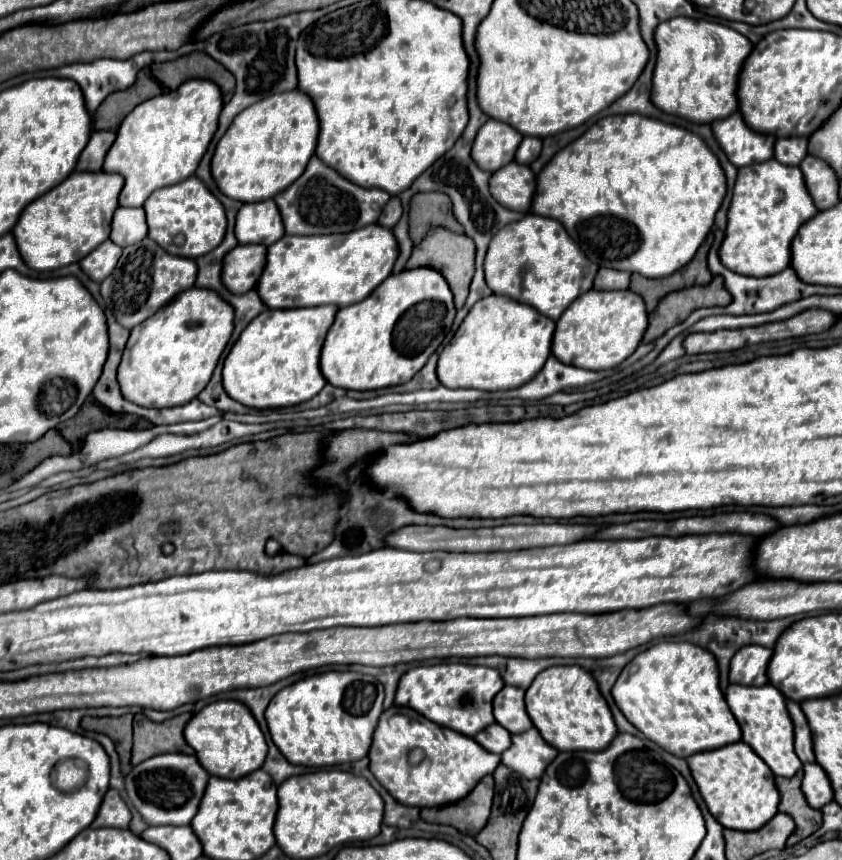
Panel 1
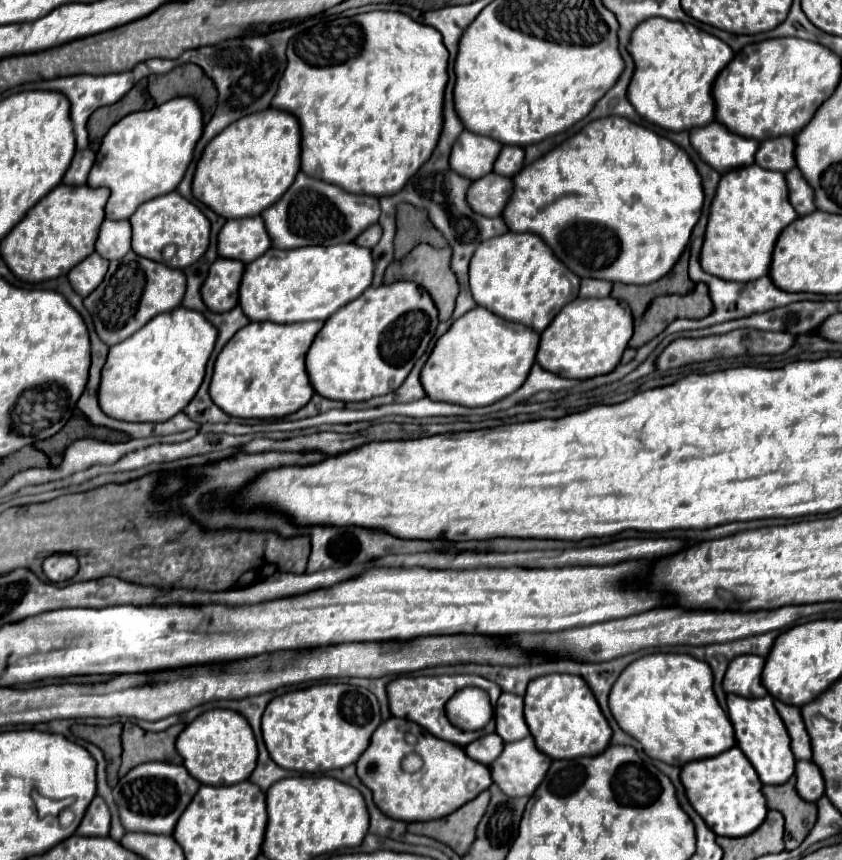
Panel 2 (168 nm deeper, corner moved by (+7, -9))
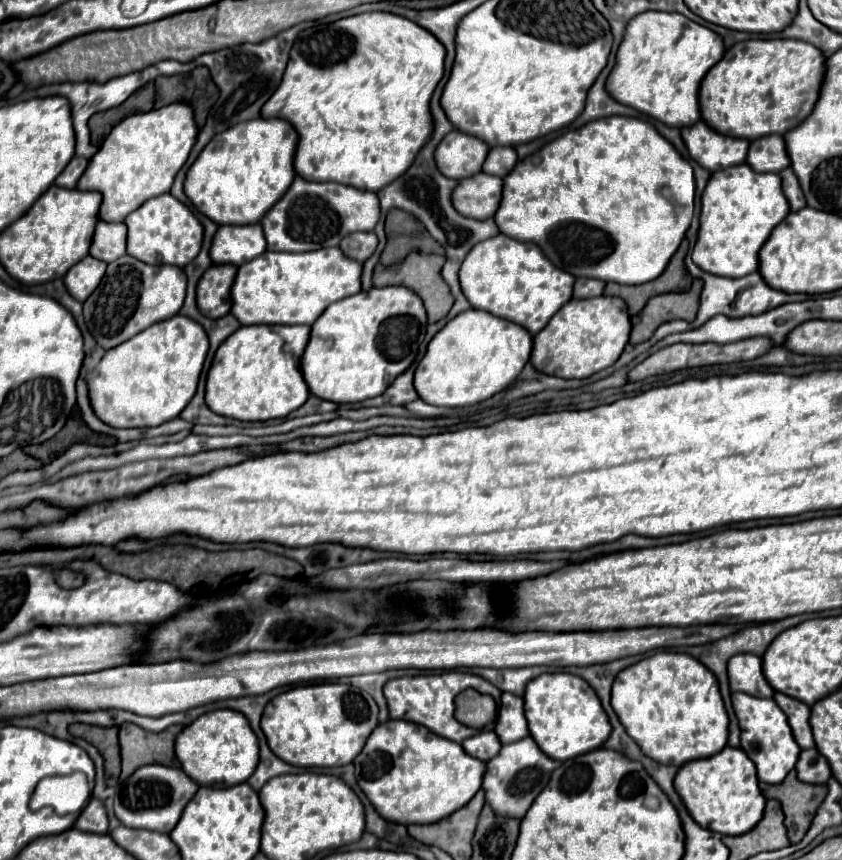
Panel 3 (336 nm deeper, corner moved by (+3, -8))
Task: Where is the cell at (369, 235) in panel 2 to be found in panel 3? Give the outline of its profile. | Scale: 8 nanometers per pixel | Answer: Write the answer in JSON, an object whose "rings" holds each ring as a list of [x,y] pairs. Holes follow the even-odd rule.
{"rings":[[[354,232],[354,234],[348,234],[340,244],[338,248],[348,256],[348,258],[354,258],[358,262],[364,262],[378,246],[378,238],[374,232]]]}

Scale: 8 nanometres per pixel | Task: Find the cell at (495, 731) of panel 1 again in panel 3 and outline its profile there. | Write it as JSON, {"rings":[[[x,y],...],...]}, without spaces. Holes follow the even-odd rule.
{"rings":[[[488,730],[488,732],[476,734],[474,738],[466,738],[466,742],[462,742],[462,748],[470,756],[474,756],[474,758],[478,758],[482,762],[488,762],[490,758],[494,758],[498,754],[502,744],[500,744],[498,736],[492,730]]]}

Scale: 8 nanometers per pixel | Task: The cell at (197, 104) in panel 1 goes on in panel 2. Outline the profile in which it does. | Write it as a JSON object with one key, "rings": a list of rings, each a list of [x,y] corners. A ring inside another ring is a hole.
{"rings":[[[192,97],[170,99],[164,105],[130,113],[112,125],[102,141],[102,155],[98,149],[96,163],[88,175],[90,187],[108,187],[112,191],[106,203],[106,217],[128,219],[144,201],[174,191],[184,179],[202,131],[202,109]]]}

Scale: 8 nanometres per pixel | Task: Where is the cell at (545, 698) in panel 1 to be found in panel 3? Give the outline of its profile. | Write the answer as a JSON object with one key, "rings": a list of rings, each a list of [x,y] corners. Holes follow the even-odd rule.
{"rings":[[[566,672],[542,674],[530,680],[524,692],[524,714],[530,736],[534,742],[538,742],[538,748],[554,760],[576,758],[578,754],[602,746],[612,730],[600,698],[590,688],[590,684],[580,676]]]}

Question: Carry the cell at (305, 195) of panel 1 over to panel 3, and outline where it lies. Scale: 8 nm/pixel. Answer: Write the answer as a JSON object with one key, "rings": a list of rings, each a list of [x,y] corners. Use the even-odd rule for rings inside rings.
{"rings":[[[294,178],[288,192],[260,220],[266,250],[272,252],[310,252],[338,246],[352,232],[370,232],[380,220],[380,202],[374,192],[358,190],[334,182],[310,182]]]}

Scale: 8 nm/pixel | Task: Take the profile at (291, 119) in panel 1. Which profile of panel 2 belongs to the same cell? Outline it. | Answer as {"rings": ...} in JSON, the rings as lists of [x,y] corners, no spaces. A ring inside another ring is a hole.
{"rings":[[[270,107],[266,111],[260,111],[258,115],[248,115],[246,119],[238,119],[238,123],[226,127],[222,135],[216,135],[206,145],[192,181],[194,197],[226,219],[260,215],[266,207],[274,205],[294,183],[296,173],[300,171],[300,139],[302,133],[300,133],[298,119],[292,113],[282,109]]]}

